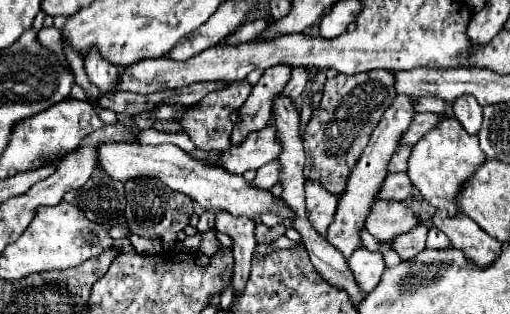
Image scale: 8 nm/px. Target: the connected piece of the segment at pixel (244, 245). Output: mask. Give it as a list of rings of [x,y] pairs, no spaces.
[[[218,211],[216,213],[216,229],[230,235],[234,239],[232,251],[234,251],[234,275],[232,275],[232,287],[234,295],[242,293],[242,287],[246,285],[246,275],[250,271],[250,259],[256,249],[256,237],[254,237],[254,227],[256,223],[250,217],[236,217],[230,215],[228,211]]]

